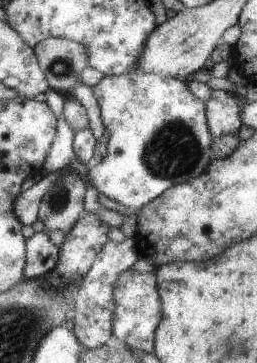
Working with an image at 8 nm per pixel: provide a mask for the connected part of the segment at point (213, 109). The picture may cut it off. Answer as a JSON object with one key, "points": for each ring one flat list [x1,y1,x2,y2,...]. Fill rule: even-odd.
{"points":[[214,91,213,99,207,103,208,120,211,133,215,138,222,138,238,133,241,121,240,103,235,93]]}

